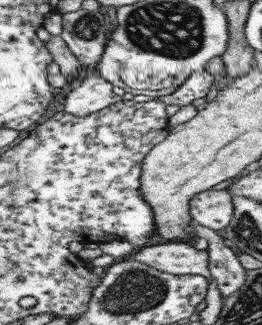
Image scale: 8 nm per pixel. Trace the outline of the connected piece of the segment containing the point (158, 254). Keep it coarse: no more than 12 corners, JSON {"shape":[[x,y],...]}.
{"shape":[[151,243],[130,259],[177,276],[212,280],[207,250]]}

